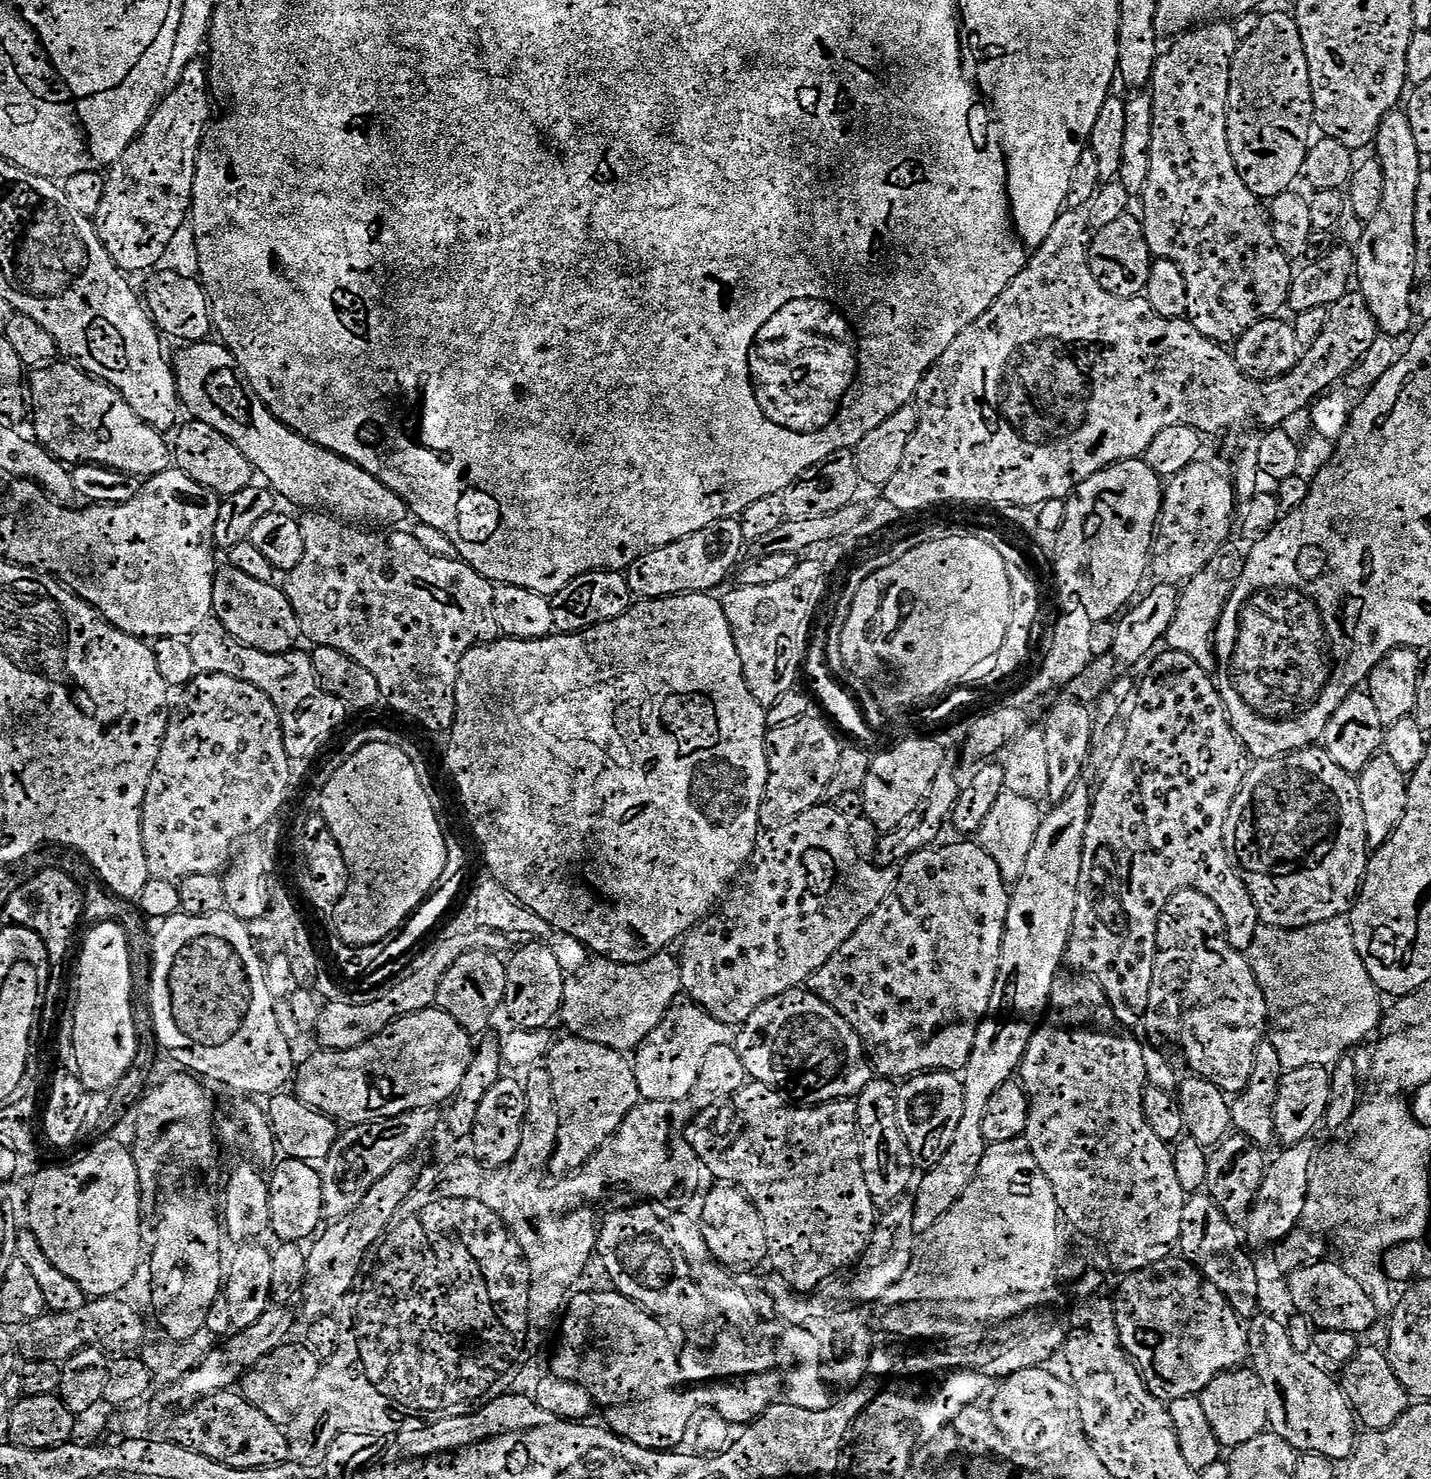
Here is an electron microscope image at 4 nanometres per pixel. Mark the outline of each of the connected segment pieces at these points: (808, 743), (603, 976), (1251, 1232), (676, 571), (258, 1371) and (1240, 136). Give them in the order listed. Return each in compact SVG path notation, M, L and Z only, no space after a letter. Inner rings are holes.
M804 716L793 724L784 724L776 729L773 727L765 735L768 781L760 807L761 829L777 828L798 818L798 814L817 807L823 801L820 799L827 794L828 788L830 792L841 771L841 737L827 719L817 716Z
M564 938L556 941L551 941L551 948L554 950L554 954L558 958L558 962L562 966L564 971L564 1001L560 1007L559 1019L565 1020L569 1030L567 1030L573 1037L578 1039L584 1039L586 1042L594 1042L601 1046L609 1047L610 1050L621 1052L623 1054L631 1053L633 1050L640 1047L640 1043L644 1041L650 1033L656 1029L658 1022L662 1022L662 1018L668 1013L668 1007L675 1004L678 997L681 995L684 983L680 977L680 962L674 955L671 956L671 951L665 950L654 954L646 962L638 962L637 964L619 964L613 960L607 959L603 956L597 956L595 954L586 954L583 947L577 946L571 939Z
M1311 1139L1302 1141L1301 1144L1294 1144L1283 1149L1284 1164L1280 1160L1276 1160L1267 1165L1264 1181L1256 1195L1256 1201L1252 1203L1252 1210L1248 1214L1248 1222L1246 1231L1248 1231L1248 1240L1252 1244L1268 1244L1275 1246L1294 1231L1298 1225L1305 1219L1304 1207L1307 1204L1308 1180L1309 1173L1312 1170L1314 1161L1314 1149L1312 1150Z
M739 519L719 520L670 546L648 552L626 569L628 590L640 600L660 600L664 596L685 596L687 592L715 593L716 587L737 571L746 541Z
M290 1342L266 1355L249 1369L240 1383L241 1395L281 1426L303 1409L320 1372L321 1358L311 1352L313 1349L309 1345L306 1346Z
M1289 11L1266 13L1256 29L1237 43L1226 111L1228 149L1242 182L1264 202L1289 191L1295 185L1292 183L1301 179L1312 128L1314 132L1308 63L1298 26Z

